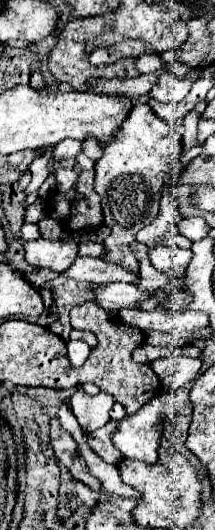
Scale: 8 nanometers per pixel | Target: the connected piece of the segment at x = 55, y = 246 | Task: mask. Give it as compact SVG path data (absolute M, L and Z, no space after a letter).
M35 239L23 243L25 261L37 267L49 267L57 273L65 271L77 257L77 245L69 241L49 241L49 239Z

